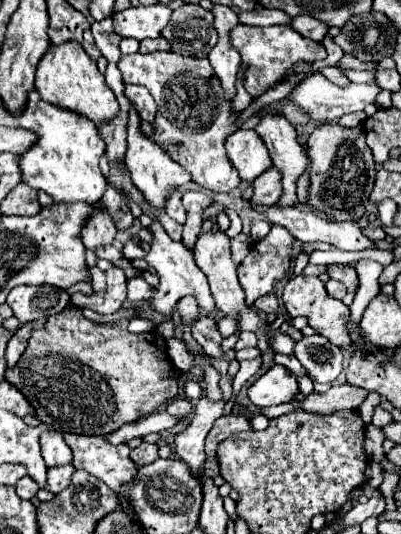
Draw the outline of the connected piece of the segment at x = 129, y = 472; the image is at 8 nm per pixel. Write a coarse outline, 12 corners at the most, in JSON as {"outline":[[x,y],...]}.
{"outline":[[62,433],[72,465],[114,493],[136,479],[128,443]]}

